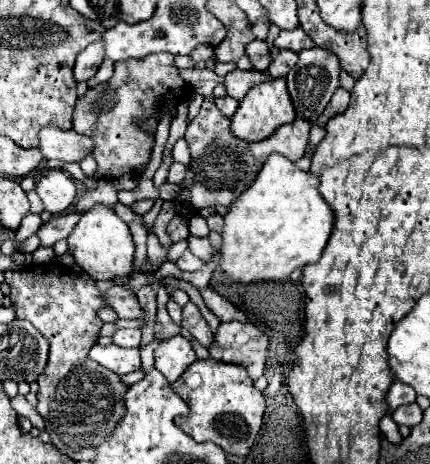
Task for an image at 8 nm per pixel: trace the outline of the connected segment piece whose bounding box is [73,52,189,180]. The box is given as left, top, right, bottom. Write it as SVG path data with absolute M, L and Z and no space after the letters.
M153 54L143 60L121 60L115 62L115 74L111 80L89 88L85 98L75 104L73 130L89 136L95 142L93 156L97 160L97 172L91 176L99 178L119 178L127 172L137 172L139 166L149 162L153 136L135 128L133 122L147 118L151 114L161 116L163 104L177 104L187 100L187 84L179 78L171 54Z

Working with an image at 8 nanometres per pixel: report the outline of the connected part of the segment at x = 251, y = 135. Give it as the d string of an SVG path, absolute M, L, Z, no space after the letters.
M271 78L251 88L245 94L245 98L239 102L239 108L231 118L231 132L237 138L243 138L247 142L257 142L257 140L271 136L279 126L293 122L293 120L295 120L295 110L293 110L293 104L285 86L285 78Z

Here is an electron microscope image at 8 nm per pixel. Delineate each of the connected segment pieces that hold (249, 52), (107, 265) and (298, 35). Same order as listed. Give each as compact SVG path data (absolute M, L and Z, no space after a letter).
M253 40L247 44L245 48L245 56L251 60L251 66L253 70L259 70L259 72L265 72L267 66L269 66L269 48L263 40Z
M95 204L91 210L81 214L81 220L67 238L69 254L93 280L111 280L113 276L125 276L133 272L135 244L131 240L129 226L107 206Z
M295 28L295 30L281 30L281 34L277 36L275 40L275 48L287 48L287 50L293 50L293 52L299 52L299 50L305 50L305 48L311 48L315 46L313 40L301 30L301 28Z

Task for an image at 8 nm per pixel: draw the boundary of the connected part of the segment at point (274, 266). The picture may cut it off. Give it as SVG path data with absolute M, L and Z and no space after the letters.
M271 154L263 164L255 182L239 196L231 206L229 212L223 216L223 248L221 248L221 270L231 278L231 282L281 282L287 280L295 268L303 268L321 258L323 248L333 230L333 210L323 200L317 190L319 178L309 172L301 170L295 162L287 160L285 156Z

